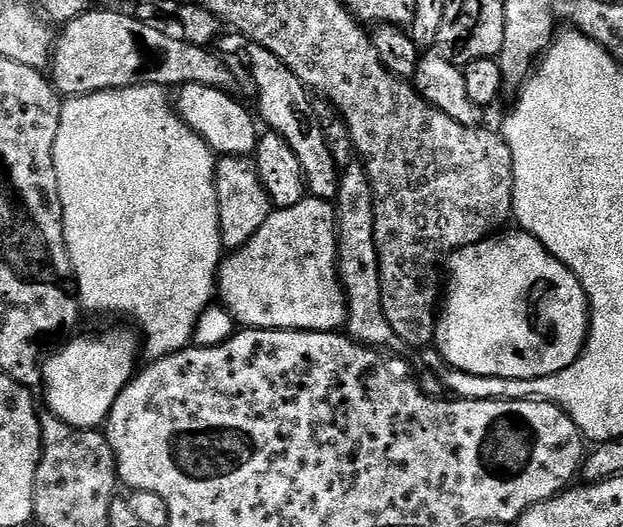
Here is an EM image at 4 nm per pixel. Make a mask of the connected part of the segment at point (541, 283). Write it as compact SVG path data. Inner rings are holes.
M522 230L514 231L458 248L446 261L445 303L441 318L435 321L433 348L443 355L442 363L448 368L486 376L492 381L536 380L573 366L585 346L591 307L577 274L557 262L537 238Z

